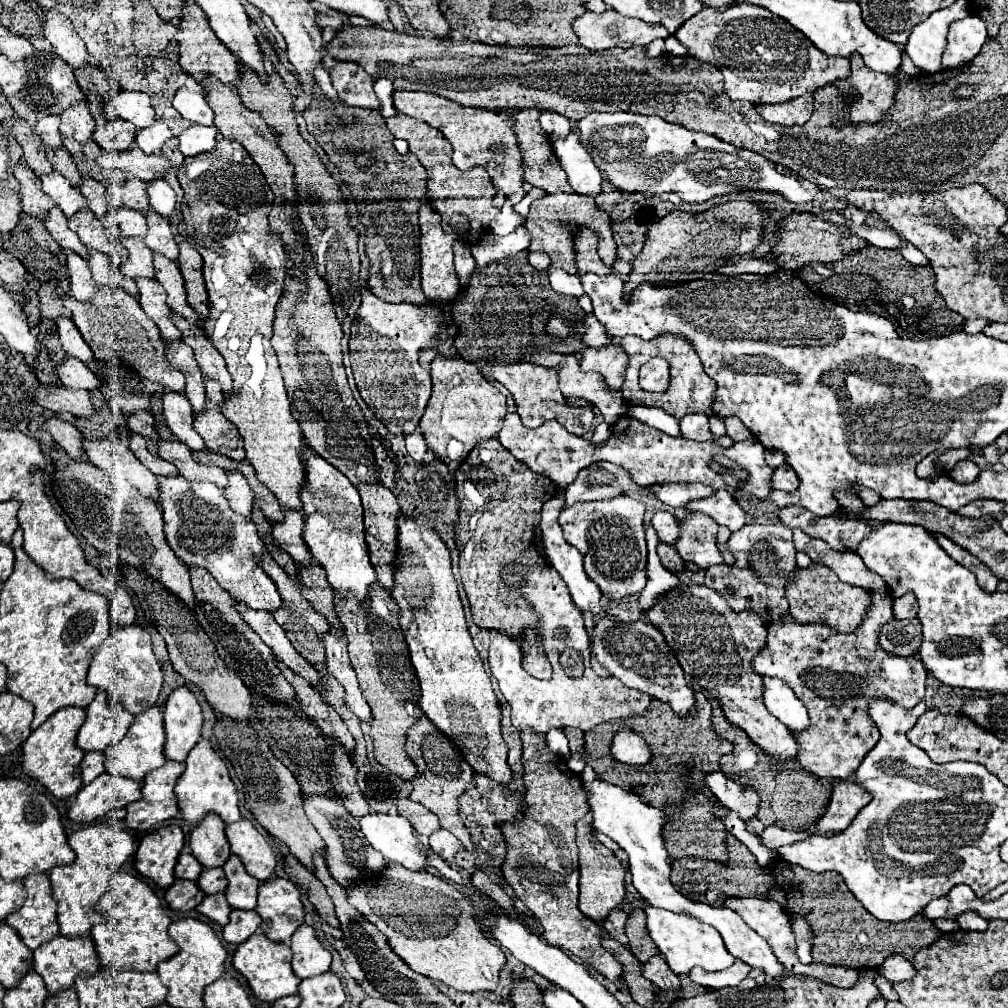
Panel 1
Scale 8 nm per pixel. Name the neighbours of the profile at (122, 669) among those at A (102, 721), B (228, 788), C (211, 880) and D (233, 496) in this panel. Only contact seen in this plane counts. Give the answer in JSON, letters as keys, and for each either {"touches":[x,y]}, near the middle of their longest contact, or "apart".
{"A":{"touches":[117,704]},"B":"apart","C":"apart","D":"apart"}

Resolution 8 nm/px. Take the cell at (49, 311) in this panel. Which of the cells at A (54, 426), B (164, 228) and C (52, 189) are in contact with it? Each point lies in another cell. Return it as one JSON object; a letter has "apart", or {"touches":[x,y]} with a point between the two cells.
{"A":"apart","B":"apart","C":"apart"}

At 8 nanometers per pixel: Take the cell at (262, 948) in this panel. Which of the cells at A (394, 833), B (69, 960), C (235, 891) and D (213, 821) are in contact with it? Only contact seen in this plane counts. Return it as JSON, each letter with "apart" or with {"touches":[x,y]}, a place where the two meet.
{"A":"apart","B":"apart","C":"apart","D":"apart"}

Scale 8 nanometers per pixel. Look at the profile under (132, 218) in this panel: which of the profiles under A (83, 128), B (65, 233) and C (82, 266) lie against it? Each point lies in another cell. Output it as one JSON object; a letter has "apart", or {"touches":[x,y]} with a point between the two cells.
{"A":"apart","B":"apart","C":"apart"}

